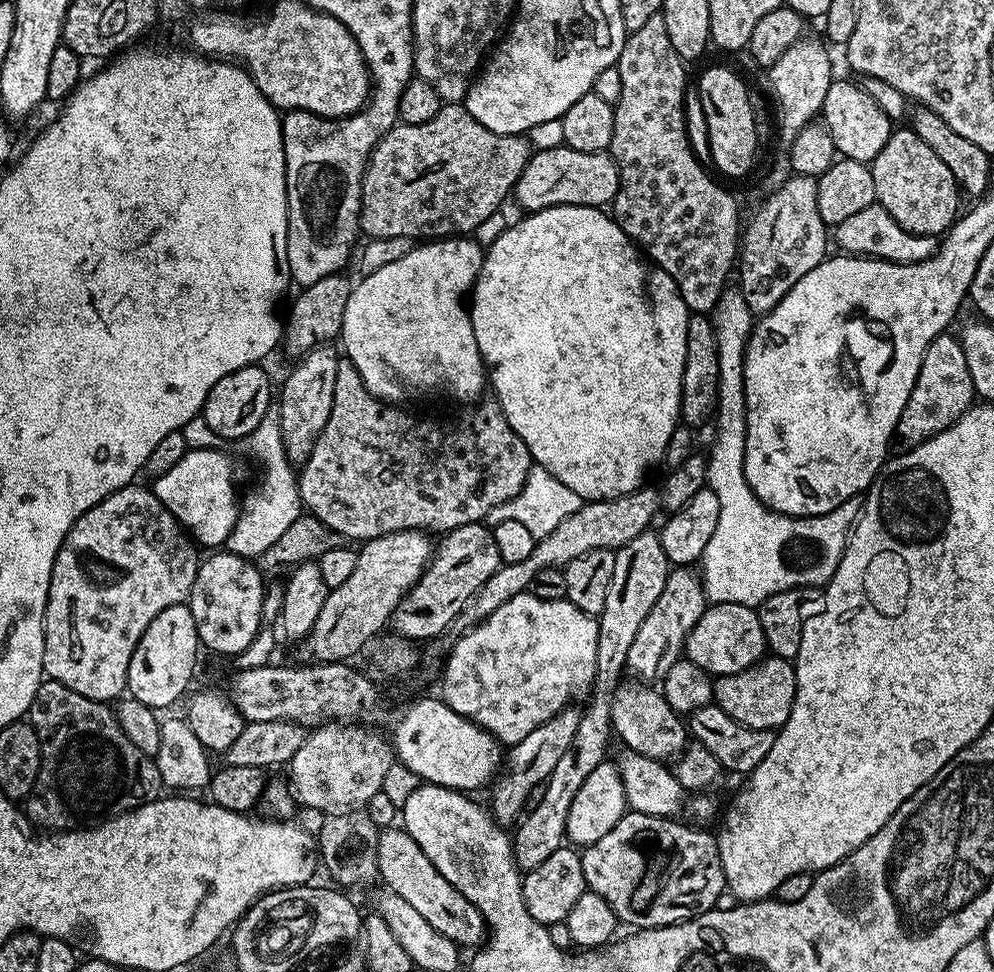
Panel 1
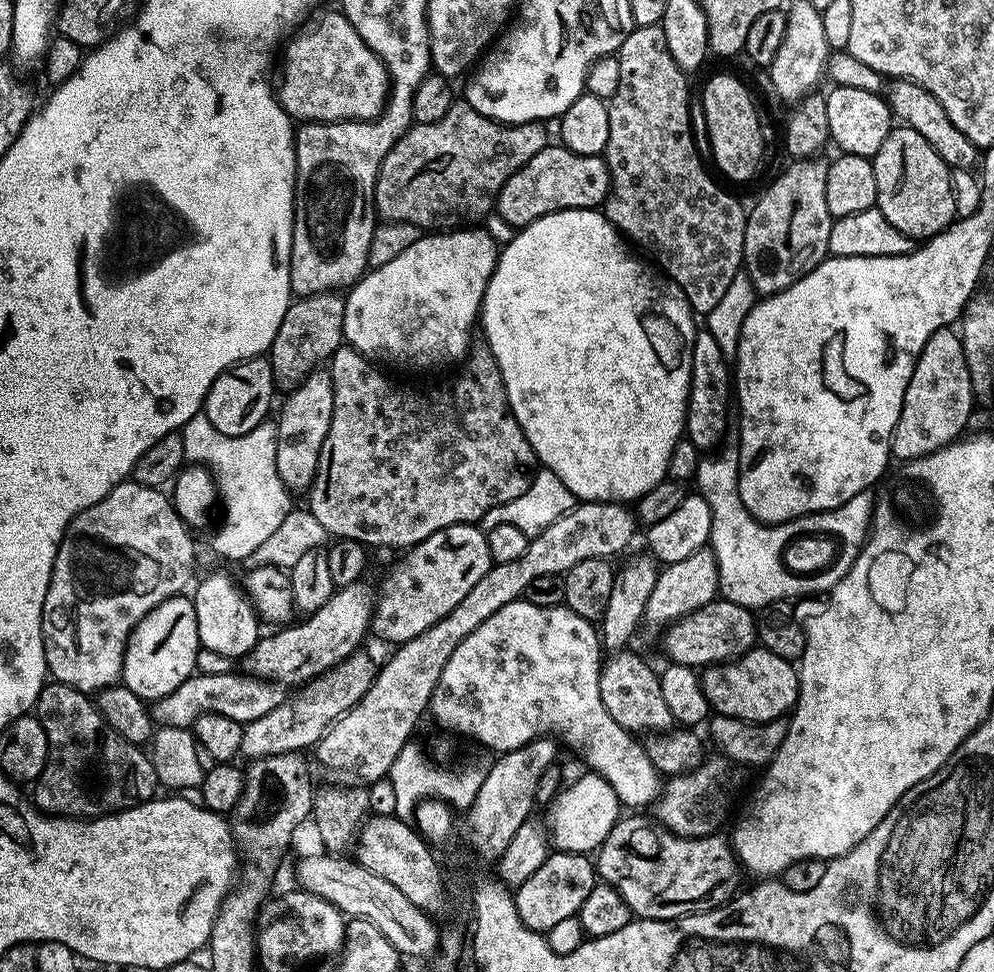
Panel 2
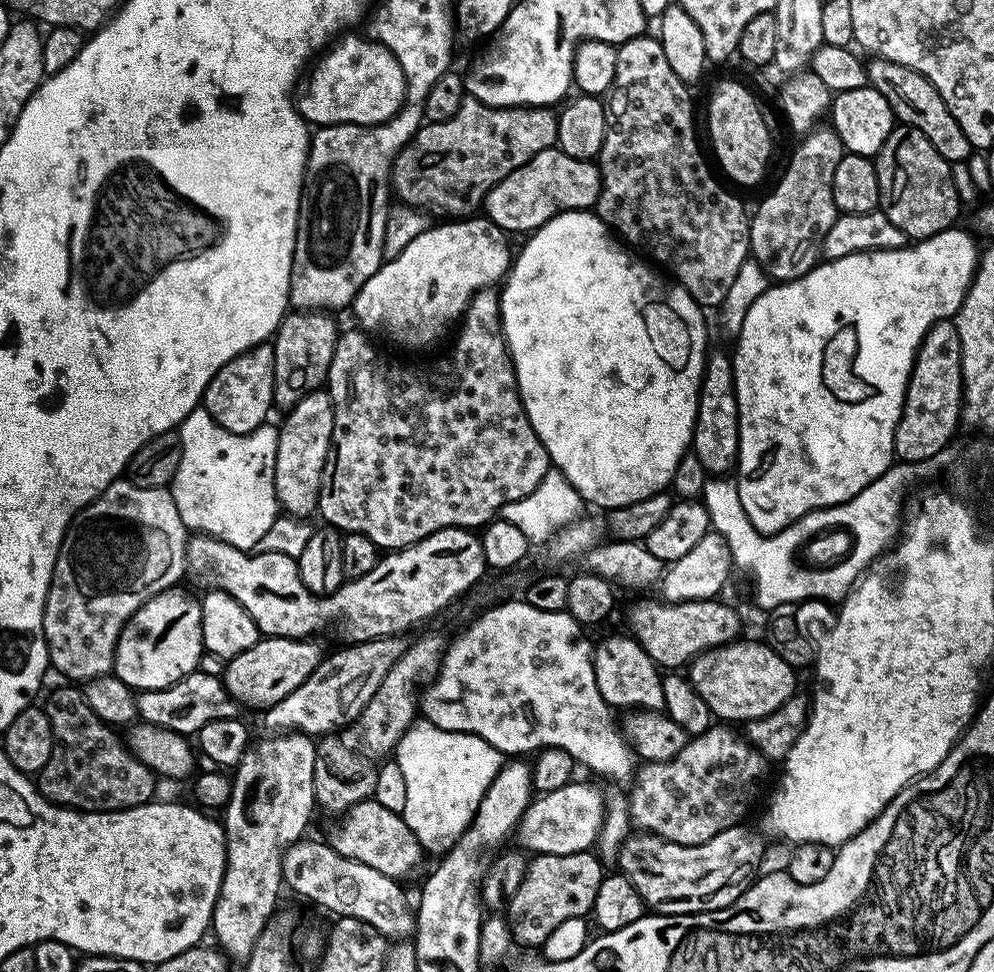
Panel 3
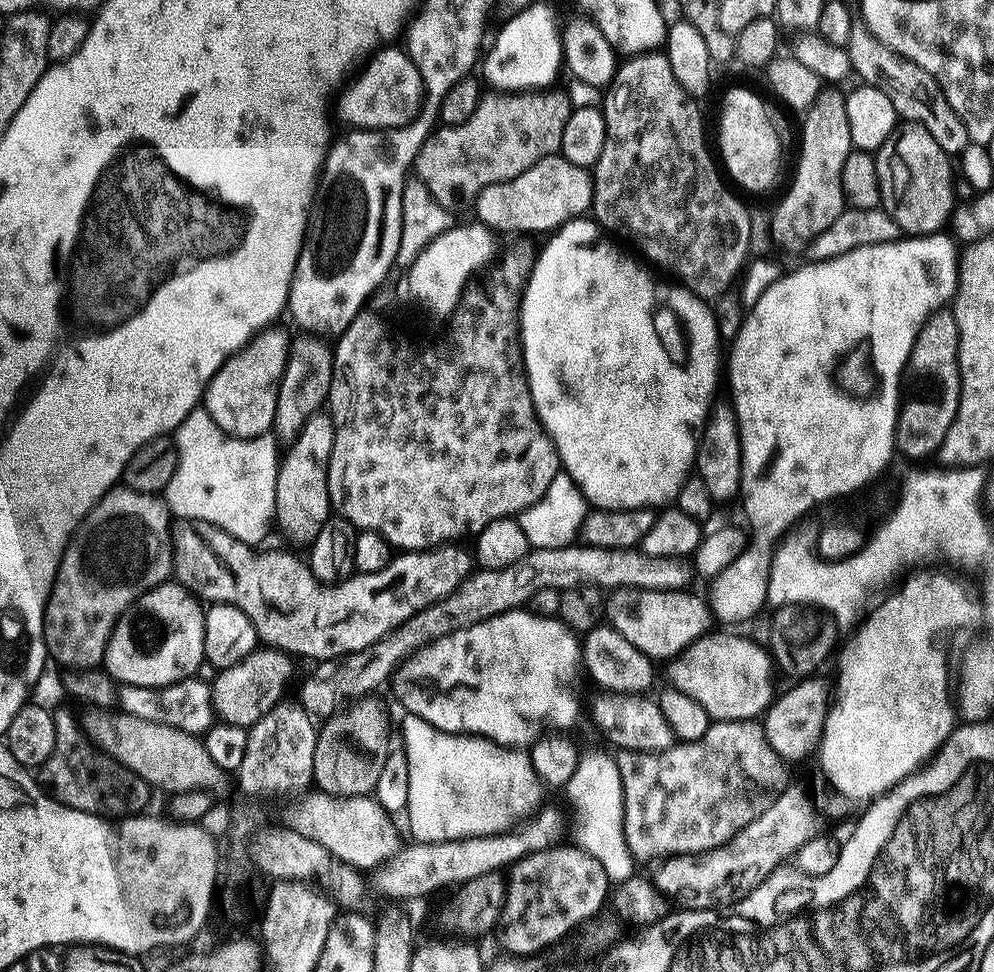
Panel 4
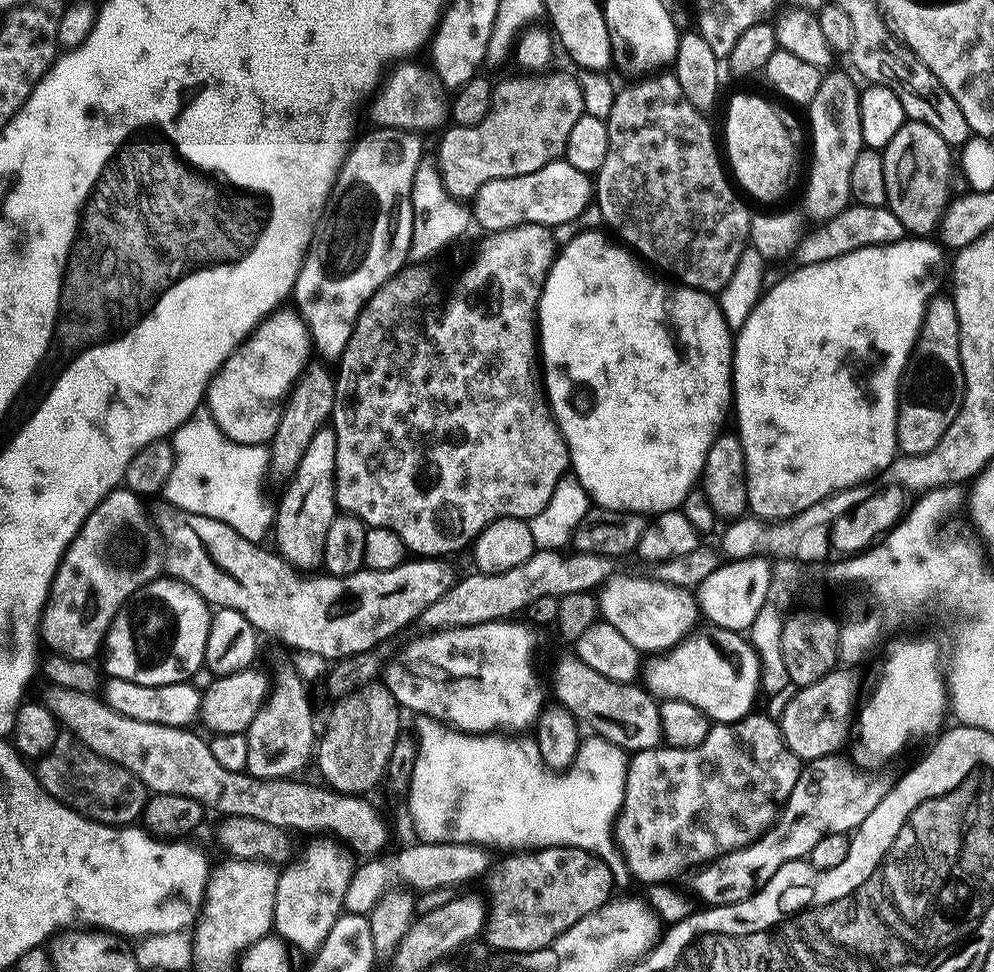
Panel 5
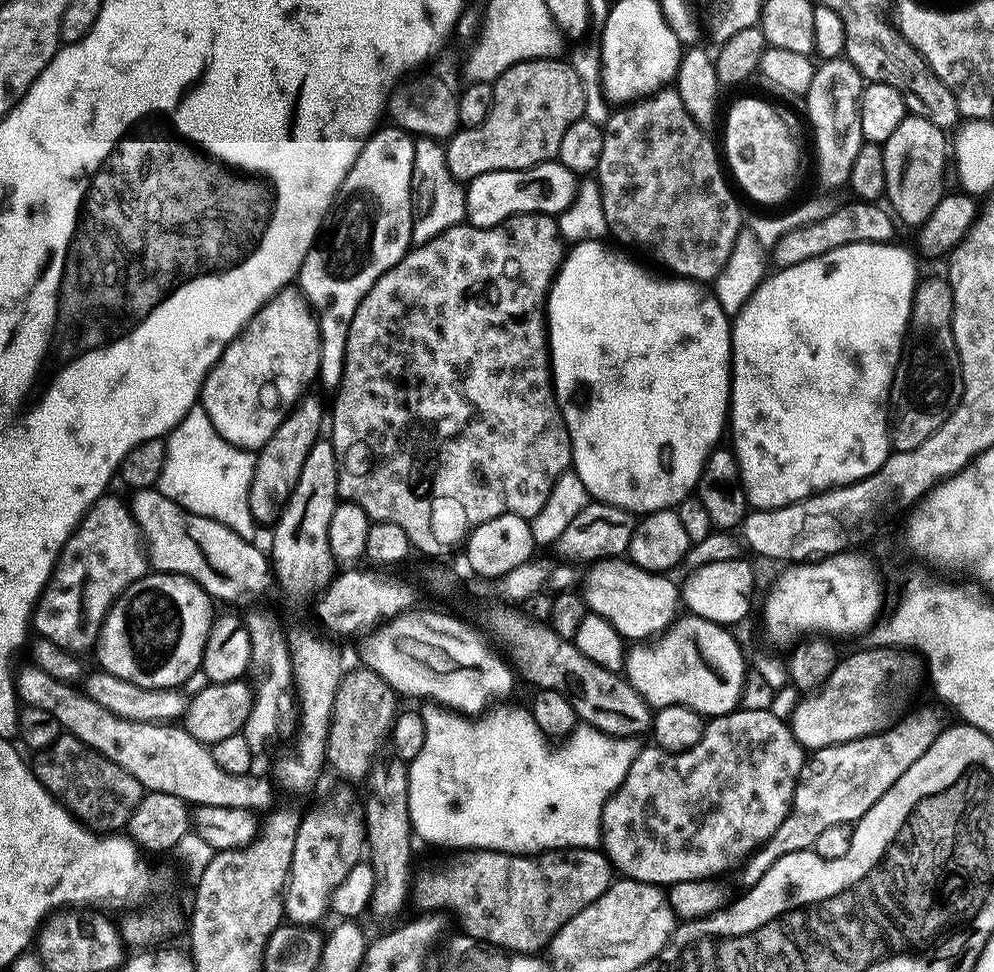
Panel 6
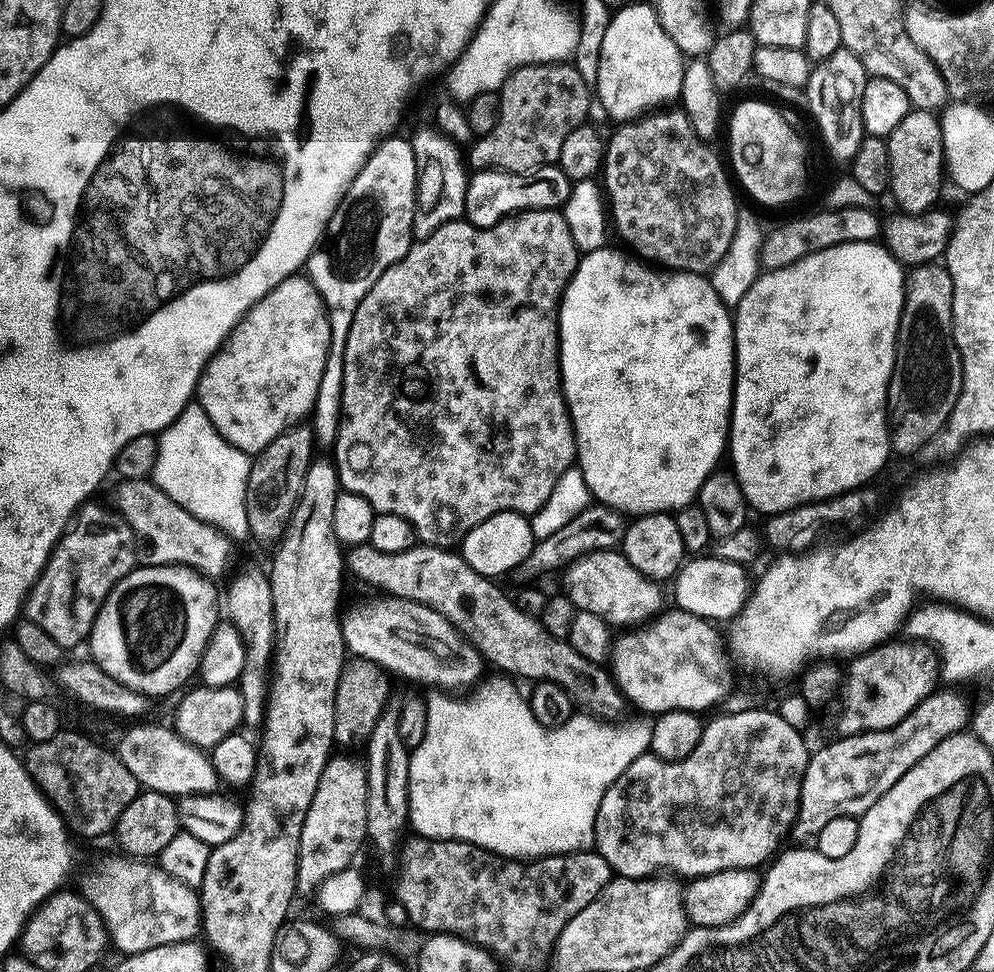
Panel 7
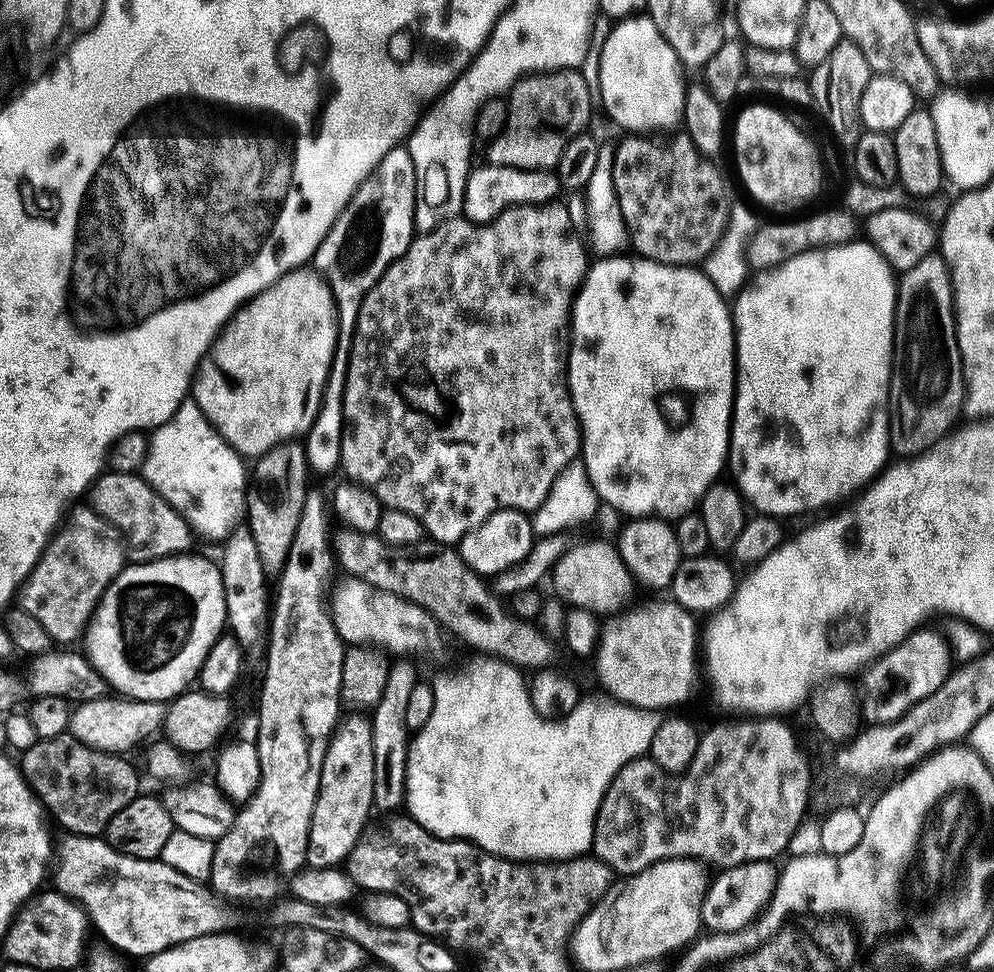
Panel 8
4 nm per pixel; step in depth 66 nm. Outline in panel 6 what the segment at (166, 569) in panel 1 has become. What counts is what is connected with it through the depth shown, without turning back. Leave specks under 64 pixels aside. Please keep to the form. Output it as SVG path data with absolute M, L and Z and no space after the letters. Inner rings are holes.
M105 494L84 514L75 532L64 543L44 593L36 602L34 628L43 639L62 650L84 654L100 639L100 627L112 603L135 580L149 575L150 560L132 509L113 494Z

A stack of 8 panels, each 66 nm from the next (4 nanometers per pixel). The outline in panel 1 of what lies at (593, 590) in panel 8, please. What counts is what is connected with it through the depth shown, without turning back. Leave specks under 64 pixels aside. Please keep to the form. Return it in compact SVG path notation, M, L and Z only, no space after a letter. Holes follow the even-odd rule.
M714 604L705 607L702 618L698 618L694 630L689 632L688 639L684 641L684 652L687 659L694 661L698 666L702 666L702 670L706 670L708 675L713 678L738 674L747 668L754 667L766 656L762 622L758 622L756 608L748 608L745 604Z

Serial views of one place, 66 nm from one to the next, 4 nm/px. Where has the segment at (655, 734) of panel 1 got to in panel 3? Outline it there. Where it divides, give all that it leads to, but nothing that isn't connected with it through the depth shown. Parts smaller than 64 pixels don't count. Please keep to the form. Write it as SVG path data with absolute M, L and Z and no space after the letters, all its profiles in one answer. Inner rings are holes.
M631 635L608 636L605 640L596 640L592 649L592 665L594 678L598 682L598 690L602 698L613 709L619 710L660 710L663 709L662 672L656 663L646 654L646 650Z

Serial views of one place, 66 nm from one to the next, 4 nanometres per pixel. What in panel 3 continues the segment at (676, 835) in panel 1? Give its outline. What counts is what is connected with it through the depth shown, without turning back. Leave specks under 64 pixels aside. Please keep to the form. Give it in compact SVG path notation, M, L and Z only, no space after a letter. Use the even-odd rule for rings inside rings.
M740 824L728 827L710 838L710 842L701 844L679 844L673 840L663 840L660 836L636 834L621 844L618 868L624 877L631 880L634 890L653 913L661 916L693 916L696 912L724 909L732 905L755 879L757 862L762 856L761 842L743 828Z

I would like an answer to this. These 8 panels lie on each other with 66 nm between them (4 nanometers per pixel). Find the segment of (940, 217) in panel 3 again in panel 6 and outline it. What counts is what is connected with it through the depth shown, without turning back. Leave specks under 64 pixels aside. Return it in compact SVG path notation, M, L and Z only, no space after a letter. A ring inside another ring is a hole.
M908 114L882 145L886 162L886 204L901 225L927 223L946 194L944 171L950 168L950 140L944 136L947 136L945 129L934 126L934 122Z

